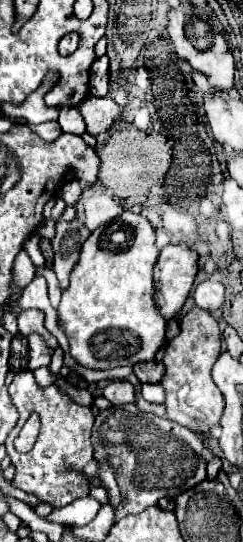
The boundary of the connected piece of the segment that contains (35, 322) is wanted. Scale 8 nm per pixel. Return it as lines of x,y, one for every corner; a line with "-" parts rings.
27,309
23,311
19,317
17,317
17,323
19,323
19,331
23,335
31,335
31,333
39,333
49,345
51,349
57,347
57,339
43,327
43,319
45,319
45,313
39,311
39,309

